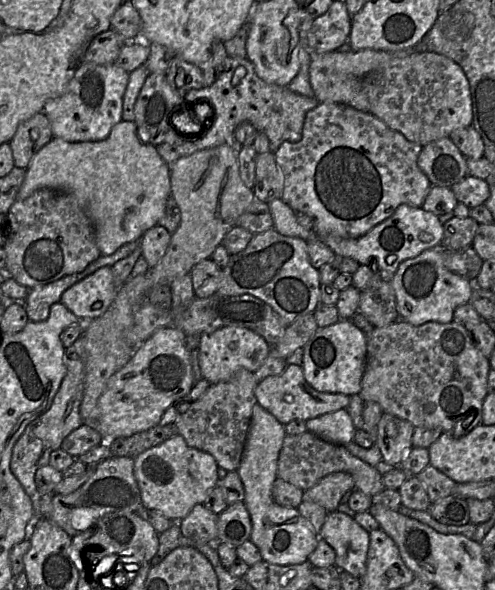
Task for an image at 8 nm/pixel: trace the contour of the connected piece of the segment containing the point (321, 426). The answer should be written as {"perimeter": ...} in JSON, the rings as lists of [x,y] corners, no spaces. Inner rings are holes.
{"perimeter":[[[346,409],[327,413],[306,421],[306,428],[318,437],[346,446],[353,442],[356,428]]]}

